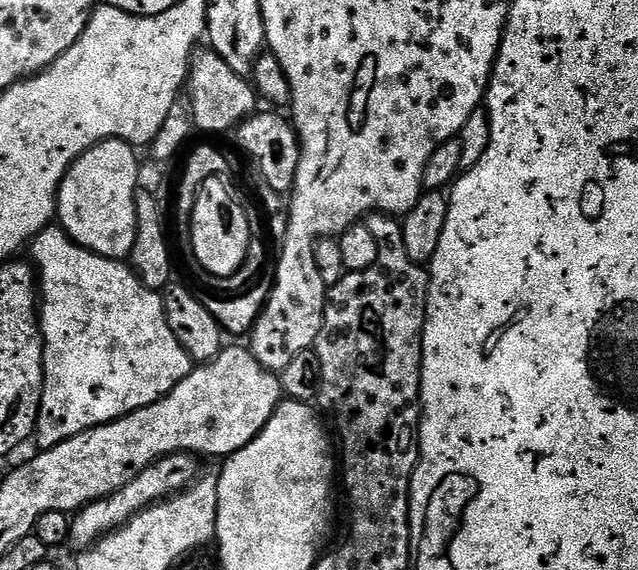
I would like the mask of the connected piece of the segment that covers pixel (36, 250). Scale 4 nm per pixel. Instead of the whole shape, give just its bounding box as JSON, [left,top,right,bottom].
[30,227,194,450]

